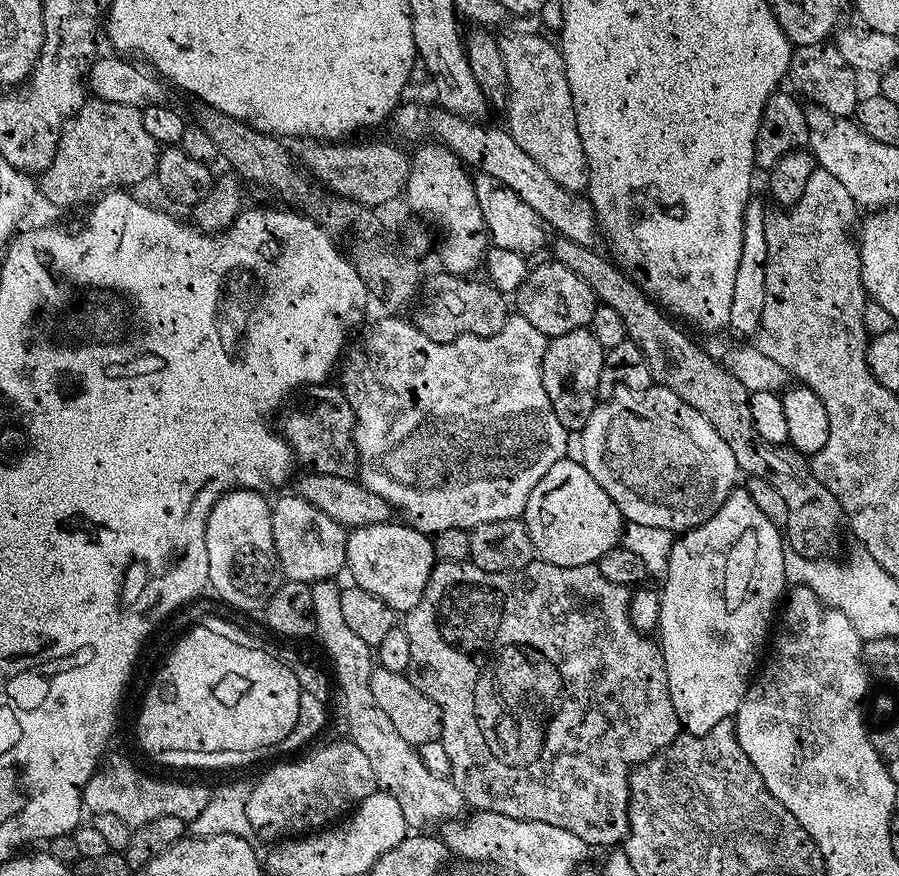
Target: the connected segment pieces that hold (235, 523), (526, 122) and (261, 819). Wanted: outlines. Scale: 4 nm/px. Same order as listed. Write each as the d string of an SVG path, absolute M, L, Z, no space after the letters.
M233 488L232 491L224 493L214 502L210 510L210 518L206 518L206 554L210 558L210 570L208 571L208 582L211 591L216 591L216 596L224 604L237 608L240 612L256 612L267 609L270 598L276 593L282 583L282 569L278 563L276 547L274 546L274 530L272 529L272 504L269 497L262 492L255 492L252 488Z
M520 32L500 39L500 53L506 64L508 86L508 124L506 130L562 186L583 193L588 186L588 159L582 150L574 102L566 78L564 59L559 47L536 34Z
M343 739L321 748L313 747L309 756L285 759L288 760L285 764L274 765L260 781L252 784L246 814L257 837L260 835L264 840L272 840L268 842L280 842L323 830L347 817L356 805L377 791L374 769L366 754L362 754L351 739Z

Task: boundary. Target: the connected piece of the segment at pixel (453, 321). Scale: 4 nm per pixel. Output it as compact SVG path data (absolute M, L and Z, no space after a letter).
M443 270L437 272L437 276L432 276L429 280L427 277L423 281L422 301L424 300L424 309L414 317L414 323L416 327L422 330L422 334L434 338L434 342L454 342L454 338L459 336L489 336L490 334L498 334L498 330L502 330L502 326L506 326L510 315L510 304L509 301L508 304L504 301L507 300L505 293L500 292L483 279L480 281L472 280L476 278L454 276L451 272Z

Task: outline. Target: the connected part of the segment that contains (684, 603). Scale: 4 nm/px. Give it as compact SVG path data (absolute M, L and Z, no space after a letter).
M744 486L733 488L726 502L722 502L720 509L706 522L673 539L668 571L662 577L664 588L659 589L658 643L664 650L670 698L681 729L687 735L701 736L714 730L718 722L735 717L738 706L744 701L748 685L769 643L778 605L786 592L784 548L786 552L781 529L758 510L758 502L750 498Z

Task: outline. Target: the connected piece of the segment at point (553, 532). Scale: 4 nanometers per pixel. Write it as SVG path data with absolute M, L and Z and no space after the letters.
M565 458L554 462L546 474L542 474L542 482L534 486L530 498L526 502L526 510L522 517L528 527L530 538L536 547L536 556L541 560L550 562L554 566L586 566L596 564L606 550L617 547L621 543L626 521L624 515L618 510L616 503L594 482L594 478L584 469L579 459Z

